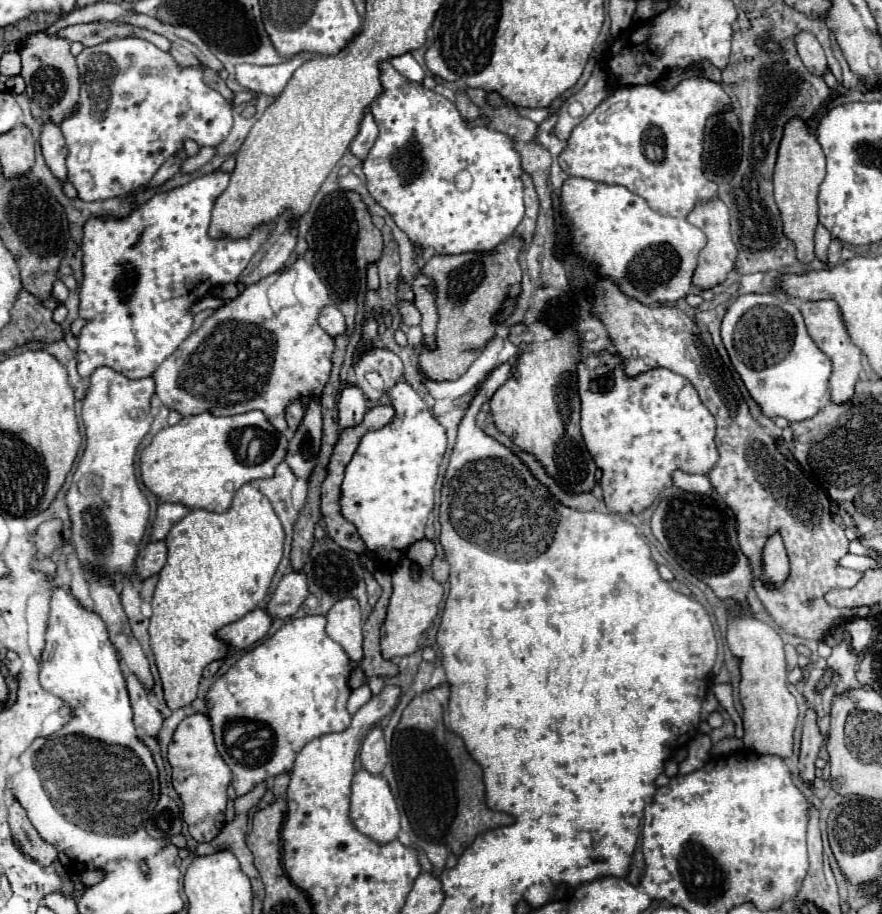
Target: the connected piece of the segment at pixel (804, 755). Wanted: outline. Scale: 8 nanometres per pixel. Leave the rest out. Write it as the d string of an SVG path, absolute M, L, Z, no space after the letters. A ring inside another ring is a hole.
M807 709L803 719L803 739L801 739L801 753L799 753L801 779L807 783L815 779L815 759L821 745L823 745L823 735L817 725L817 711Z

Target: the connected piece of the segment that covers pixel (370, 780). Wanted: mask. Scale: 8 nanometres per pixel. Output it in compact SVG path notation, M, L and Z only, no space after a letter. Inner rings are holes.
M359 771L353 777L353 787L351 787L351 811L349 817L355 825L355 829L367 837L371 837L375 843L385 845L397 839L399 833L399 811L395 805L395 799L391 795L391 789L387 781L381 775L371 775L367 771Z

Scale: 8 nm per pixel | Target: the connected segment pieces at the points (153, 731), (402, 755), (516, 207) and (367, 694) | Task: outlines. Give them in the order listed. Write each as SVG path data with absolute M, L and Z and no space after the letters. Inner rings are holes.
M131 673L125 675L125 681L127 681L127 693L131 699L131 707L133 707L133 723L141 725L147 731L147 735L157 737L161 731L161 723L163 723L161 713L153 707L149 693L145 691L145 687L139 683L135 675Z
M449 685L425 691L419 697L405 707L393 733L391 759L399 785L399 797L417 837L429 843L443 843L459 857L481 831L511 825L513 817L491 811L485 805L481 767L469 757L463 739L443 727L443 701L449 699Z
M389 61L379 63L379 69L383 91L371 103L379 137L363 161L369 193L391 213L411 243L421 249L435 249L435 253L443 255L495 249L515 233L523 219L523 169L513 149L513 139L489 127L467 127L449 99L421 83L405 79Z
M363 685L363 687L355 689L355 691L351 693L351 697L349 697L347 711L349 711L351 715L355 715L355 713L357 713L357 709L359 709L363 703L367 703L369 699L371 699L371 689L369 689L369 685Z

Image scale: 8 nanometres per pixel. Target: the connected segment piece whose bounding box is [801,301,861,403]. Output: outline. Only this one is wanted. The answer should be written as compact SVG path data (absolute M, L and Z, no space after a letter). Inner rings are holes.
M807 301L807 303L801 303L801 313L805 317L805 325L811 339L831 359L831 365L833 365L833 373L829 379L829 399L833 403L847 403L855 393L855 383L861 379L861 351L859 347L851 343L847 335L837 303L835 301Z

